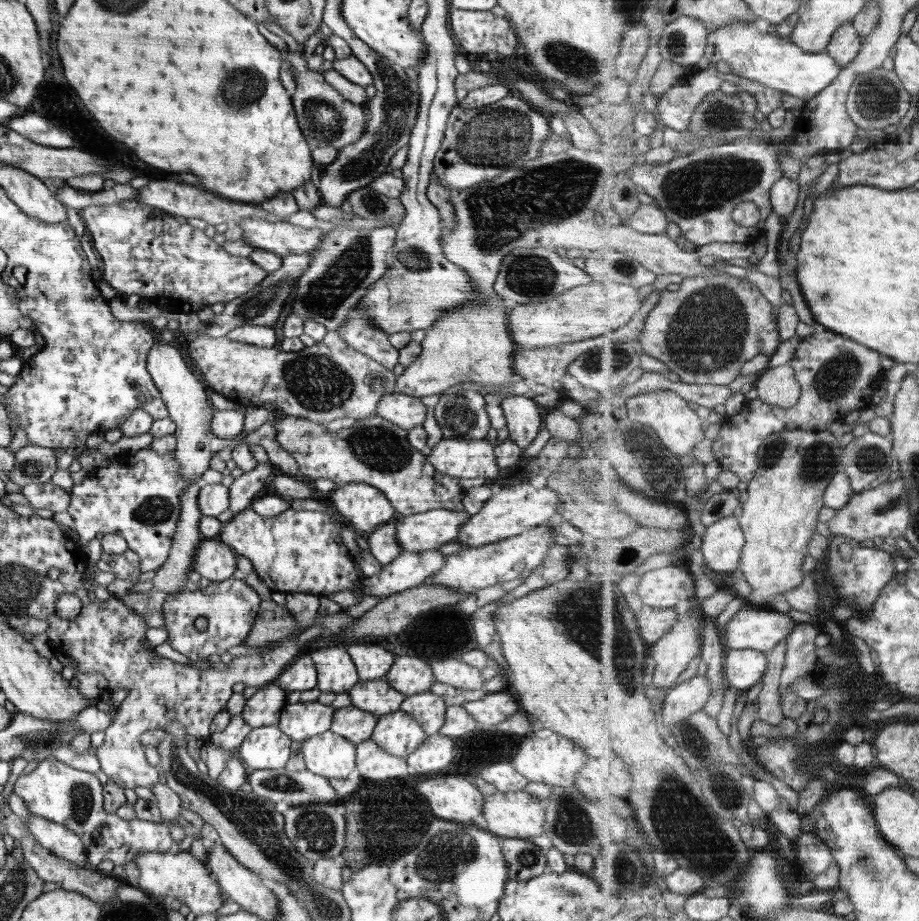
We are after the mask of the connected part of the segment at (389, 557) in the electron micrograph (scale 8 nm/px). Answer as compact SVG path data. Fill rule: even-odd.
M394 522L382 524L378 530L370 533L367 542L363 544L381 567L392 563L403 553L400 544L396 542L396 524Z

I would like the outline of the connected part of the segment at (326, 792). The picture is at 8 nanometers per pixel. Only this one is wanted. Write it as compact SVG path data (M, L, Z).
M285 768L253 770L249 771L247 782L254 794L275 803L284 801L290 806L338 800L334 794L335 790L330 786L330 780L319 774L313 774L308 769L303 772L290 772Z

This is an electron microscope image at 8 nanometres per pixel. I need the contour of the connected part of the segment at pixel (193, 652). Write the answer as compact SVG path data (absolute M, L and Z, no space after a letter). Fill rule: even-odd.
M234 577L222 582L210 581L208 586L197 591L184 588L176 594L170 594L163 604L168 642L174 650L194 660L205 660L212 654L222 655L234 646L244 645L254 627L260 602L262 600L253 587L244 579L236 580ZM200 616L208 620L208 628L204 632L198 632L194 628L194 621Z

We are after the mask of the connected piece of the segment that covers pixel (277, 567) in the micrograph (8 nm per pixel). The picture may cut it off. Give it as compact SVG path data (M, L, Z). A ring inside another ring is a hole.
M248 508L223 524L218 540L245 557L272 591L328 596L357 587L361 579L351 550L340 538L341 528L335 516L316 510L290 508L278 516L262 517Z

